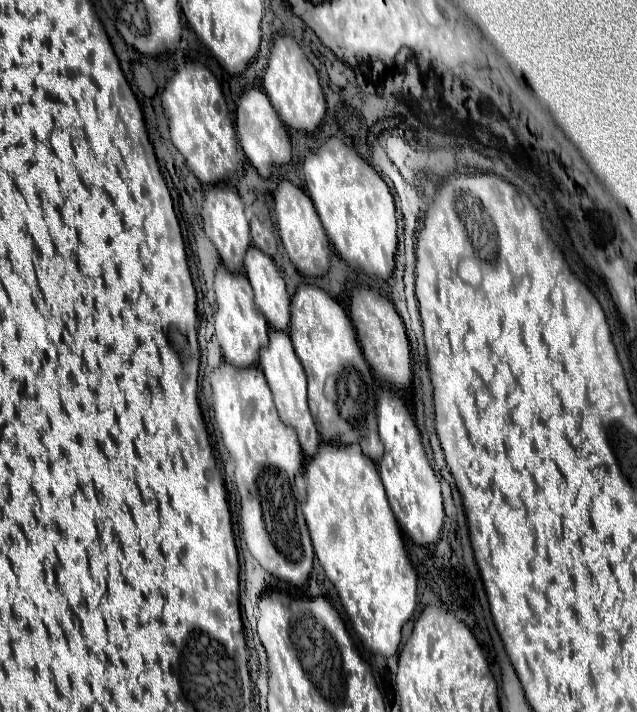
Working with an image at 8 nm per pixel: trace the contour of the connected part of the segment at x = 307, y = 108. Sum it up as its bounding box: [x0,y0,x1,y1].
[263,36,327,132]

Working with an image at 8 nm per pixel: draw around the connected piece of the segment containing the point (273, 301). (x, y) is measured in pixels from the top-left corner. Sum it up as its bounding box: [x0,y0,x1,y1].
[245,246,291,330]

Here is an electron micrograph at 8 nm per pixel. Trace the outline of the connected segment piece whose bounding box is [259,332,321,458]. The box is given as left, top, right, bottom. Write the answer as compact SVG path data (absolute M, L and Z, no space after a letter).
M269 332L269 344L261 352L259 368L263 370L267 384L273 392L273 400L275 400L281 422L285 426L291 426L297 432L303 454L307 458L315 456L321 438L307 408L307 378L303 376L303 368L299 368L299 360L295 360L295 352L291 348L291 340L287 340L287 332Z

